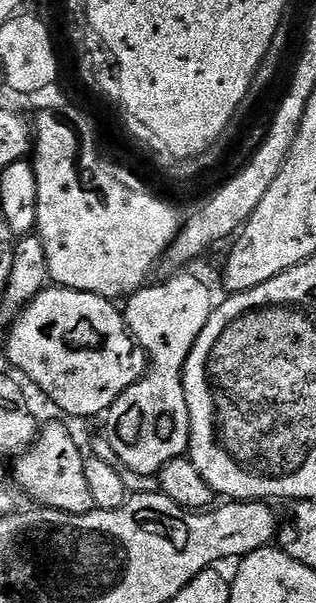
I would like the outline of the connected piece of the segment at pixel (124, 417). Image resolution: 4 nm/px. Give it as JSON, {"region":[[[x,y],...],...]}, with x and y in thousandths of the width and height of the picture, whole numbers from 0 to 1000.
{"region":[[[557,453],[516,466],[528,469],[481,468],[475,473],[443,476],[399,498],[402,509],[386,511],[402,546],[462,585],[472,607],[465,620],[449,629],[430,632],[408,645],[396,645],[383,658],[370,658],[370,665],[332,683],[332,697],[339,695],[339,735],[354,748],[348,753],[405,783],[415,779],[427,788],[500,789],[525,768],[582,760],[604,738],[604,700],[579,643],[579,607],[592,602],[623,559],[636,559],[636,546],[649,546],[661,532],[674,501],[668,502],[665,479],[623,458],[592,454]]]}

